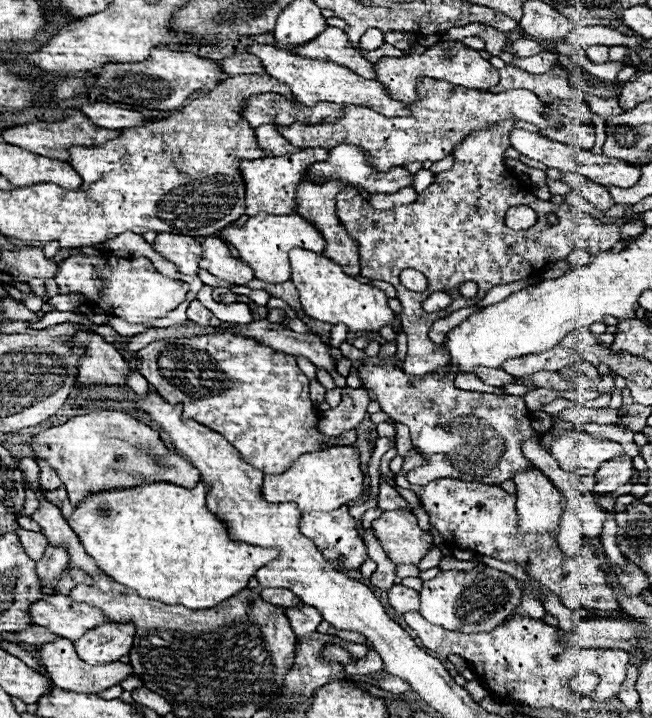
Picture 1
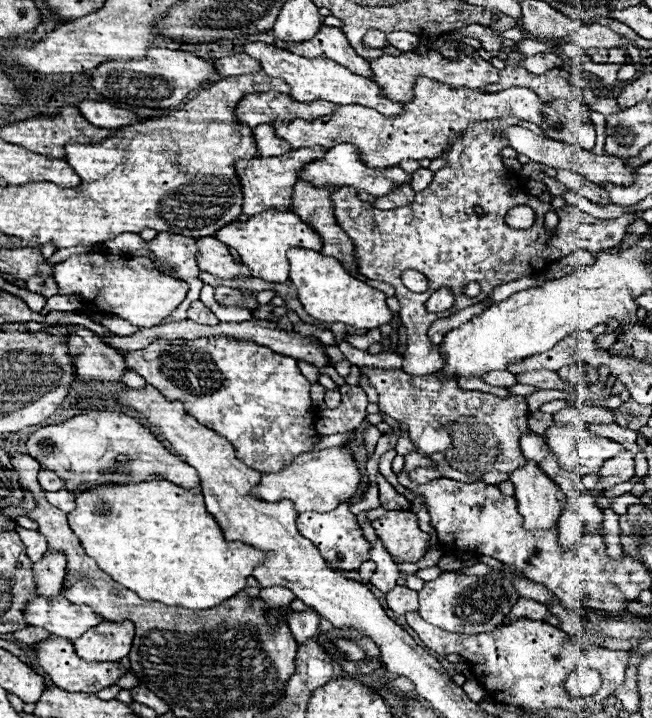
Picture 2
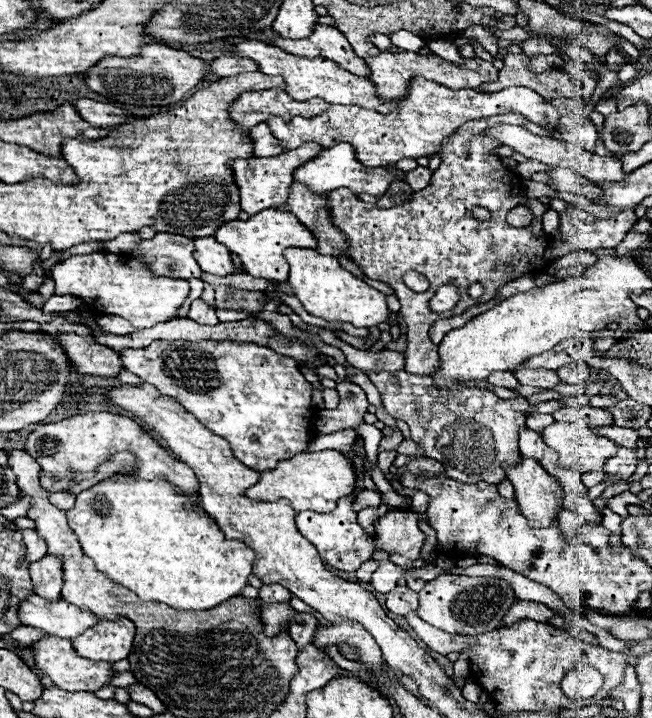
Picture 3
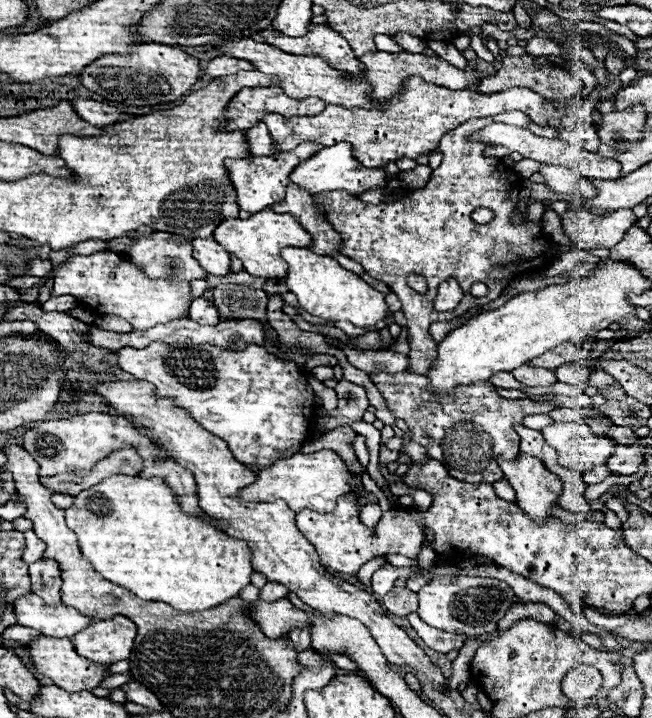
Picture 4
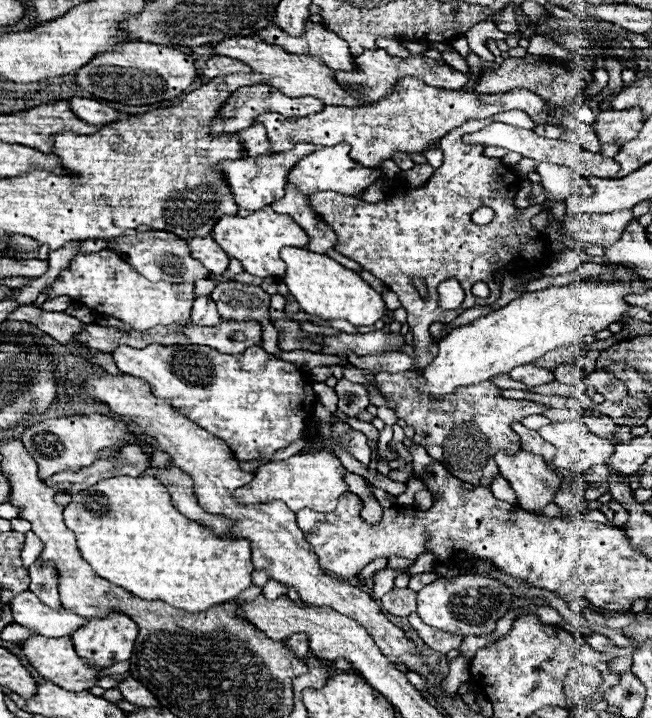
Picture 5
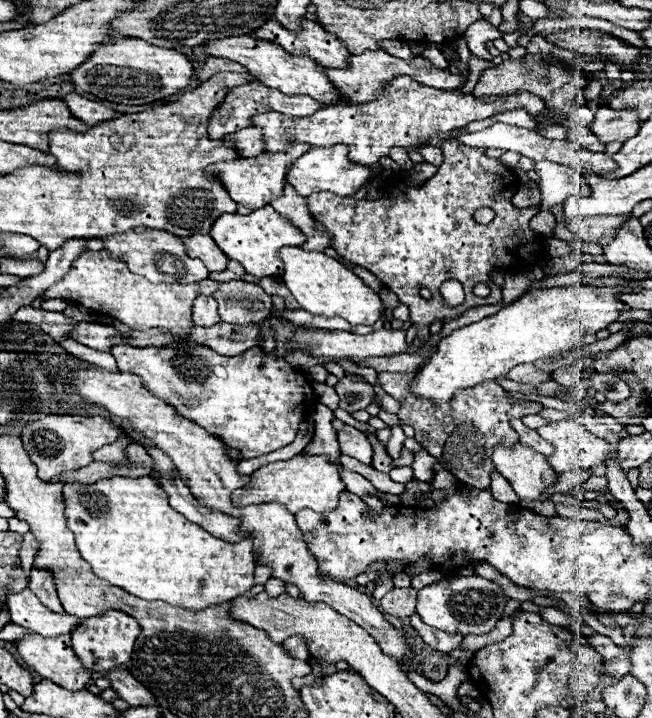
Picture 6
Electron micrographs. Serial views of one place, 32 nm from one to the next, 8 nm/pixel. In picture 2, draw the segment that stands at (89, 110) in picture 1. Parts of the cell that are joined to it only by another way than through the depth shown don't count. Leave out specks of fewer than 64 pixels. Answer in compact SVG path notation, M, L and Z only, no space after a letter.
M82 100L78 104L78 110L82 112L82 116L98 128L122 128L128 124L136 124L140 120L138 114L128 112L124 108L116 108L114 104L108 102L94 102L94 100Z

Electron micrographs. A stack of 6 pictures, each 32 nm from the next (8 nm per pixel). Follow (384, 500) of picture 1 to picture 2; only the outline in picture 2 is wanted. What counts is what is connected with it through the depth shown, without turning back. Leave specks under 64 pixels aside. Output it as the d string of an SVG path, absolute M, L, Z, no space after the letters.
M380 472L376 474L376 484L378 484L378 490L380 490L380 502L386 510L408 510L410 508L410 502L400 496L388 482L384 476L380 476Z

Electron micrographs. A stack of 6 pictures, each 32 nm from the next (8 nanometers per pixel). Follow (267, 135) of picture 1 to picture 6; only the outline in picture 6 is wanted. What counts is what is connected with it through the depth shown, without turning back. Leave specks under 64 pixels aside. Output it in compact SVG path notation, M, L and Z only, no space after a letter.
M248 126L240 132L234 132L232 136L224 136L224 142L234 144L238 158L254 158L254 156L264 154L262 130L256 126Z

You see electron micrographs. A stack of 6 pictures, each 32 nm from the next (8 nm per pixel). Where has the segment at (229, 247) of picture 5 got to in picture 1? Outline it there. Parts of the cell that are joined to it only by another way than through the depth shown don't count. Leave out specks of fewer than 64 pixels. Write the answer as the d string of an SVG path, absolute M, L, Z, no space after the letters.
M262 212L262 214L250 216L248 222L242 226L234 226L234 224L226 226L218 234L218 238L232 244L238 250L240 260L254 270L254 278L270 282L270 284L282 284L282 282L290 280L288 252L292 248L304 248L304 250L312 250L312 252L324 250L324 238L320 236L320 232L298 214L274 216L274 214Z

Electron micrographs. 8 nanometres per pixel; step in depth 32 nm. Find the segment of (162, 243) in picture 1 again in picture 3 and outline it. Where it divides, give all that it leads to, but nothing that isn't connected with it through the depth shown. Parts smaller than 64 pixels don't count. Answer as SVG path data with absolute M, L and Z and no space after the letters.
M156 232L154 238L140 240L140 244L132 250L132 256L142 260L154 276L190 280L202 276L202 270L196 264L192 252L194 248L190 238L168 232Z

